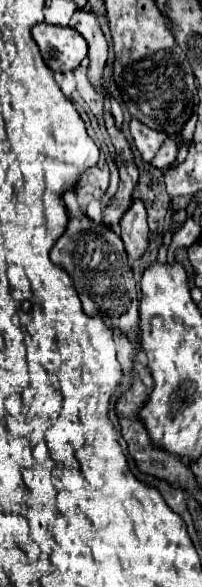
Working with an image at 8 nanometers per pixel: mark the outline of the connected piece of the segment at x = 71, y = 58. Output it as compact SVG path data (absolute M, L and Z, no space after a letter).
M38 23L32 27L32 37L52 71L76 69L88 53L88 45L72 27L56 27Z

